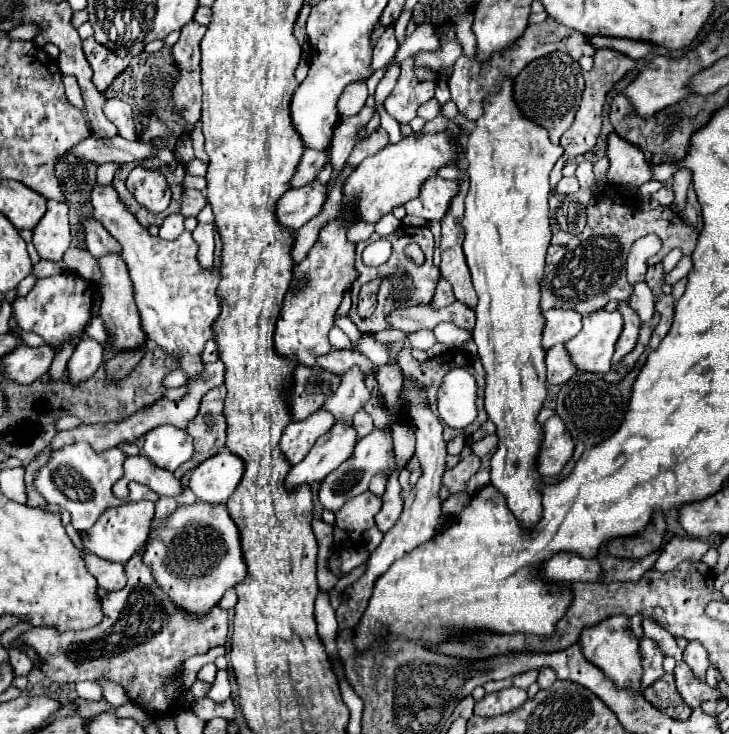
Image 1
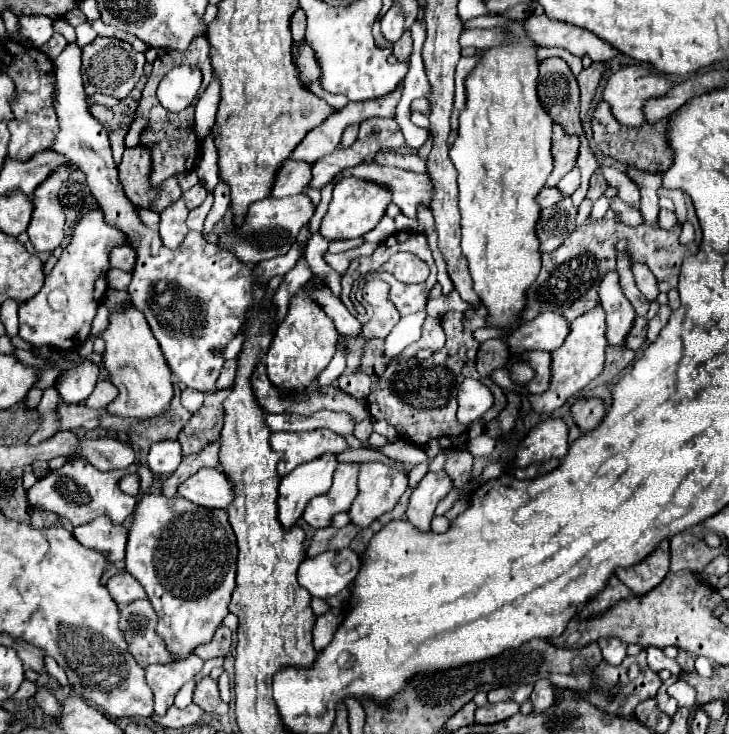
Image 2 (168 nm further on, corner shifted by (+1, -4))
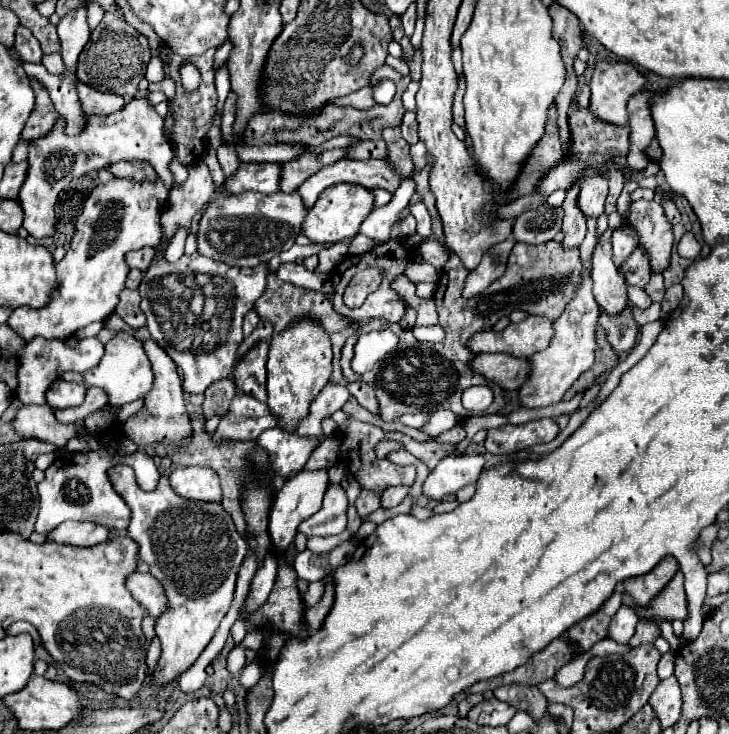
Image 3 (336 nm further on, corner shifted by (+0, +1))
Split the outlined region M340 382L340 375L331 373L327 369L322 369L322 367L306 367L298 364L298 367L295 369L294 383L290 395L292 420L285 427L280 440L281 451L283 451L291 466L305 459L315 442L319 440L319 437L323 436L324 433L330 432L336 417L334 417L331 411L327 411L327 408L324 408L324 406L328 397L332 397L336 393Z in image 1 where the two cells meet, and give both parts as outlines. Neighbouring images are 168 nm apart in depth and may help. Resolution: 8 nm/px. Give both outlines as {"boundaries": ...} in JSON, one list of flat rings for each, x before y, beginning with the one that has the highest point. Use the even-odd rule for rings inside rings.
{"boundaries":[[[298,364,290,395,292,420,301,421,324,408,328,397,336,393,340,382,340,375,327,369]],[[327,408,318,409,301,421,291,420,280,440,281,451,291,466,305,459,319,437,330,432,335,421,336,417]]]}

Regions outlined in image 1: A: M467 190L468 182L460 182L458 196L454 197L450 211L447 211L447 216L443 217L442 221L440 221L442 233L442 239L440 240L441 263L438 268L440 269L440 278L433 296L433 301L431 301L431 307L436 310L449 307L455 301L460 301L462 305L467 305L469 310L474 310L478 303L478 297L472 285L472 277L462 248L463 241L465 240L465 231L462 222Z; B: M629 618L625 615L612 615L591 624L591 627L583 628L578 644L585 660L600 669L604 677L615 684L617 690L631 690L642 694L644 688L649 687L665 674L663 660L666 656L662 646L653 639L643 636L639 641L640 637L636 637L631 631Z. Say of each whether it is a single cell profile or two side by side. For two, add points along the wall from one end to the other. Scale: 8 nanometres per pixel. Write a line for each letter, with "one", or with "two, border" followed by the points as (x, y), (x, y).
A: two, border (440, 278), (442, 277), (450, 284), (452, 293), (457, 300)
B: two, border (640, 641), (639, 650), (642, 662), (640, 685), (643, 688)

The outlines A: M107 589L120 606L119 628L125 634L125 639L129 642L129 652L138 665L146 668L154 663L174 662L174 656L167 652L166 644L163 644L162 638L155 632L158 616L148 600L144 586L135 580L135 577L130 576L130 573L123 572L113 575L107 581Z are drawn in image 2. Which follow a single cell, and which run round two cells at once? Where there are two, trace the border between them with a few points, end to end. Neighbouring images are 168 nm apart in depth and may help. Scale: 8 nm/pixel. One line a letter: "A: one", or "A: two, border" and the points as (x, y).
A: two, border (147, 600), (134, 600), (120, 607)

